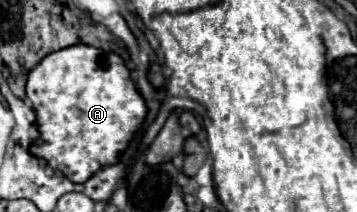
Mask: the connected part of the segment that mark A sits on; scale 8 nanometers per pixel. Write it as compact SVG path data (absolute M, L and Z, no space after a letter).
M83 43L49 53L37 67L33 67L27 79L27 97L33 103L41 133L31 145L31 153L45 159L73 183L85 183L101 167L115 165L147 117L145 99L137 91L125 61L117 53Z

